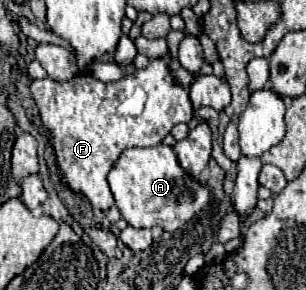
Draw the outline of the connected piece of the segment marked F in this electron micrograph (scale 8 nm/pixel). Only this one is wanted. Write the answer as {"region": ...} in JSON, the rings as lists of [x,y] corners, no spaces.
{"region":[[[168,55],[152,59],[146,69],[114,83],[102,83],[88,73],[78,73],[68,81],[54,81],[50,77],[32,81],[30,91],[40,109],[42,123],[52,133],[64,181],[102,211],[114,205],[106,175],[120,153],[128,147],[160,145],[174,125],[190,123],[192,119],[188,91],[174,83]]]}

